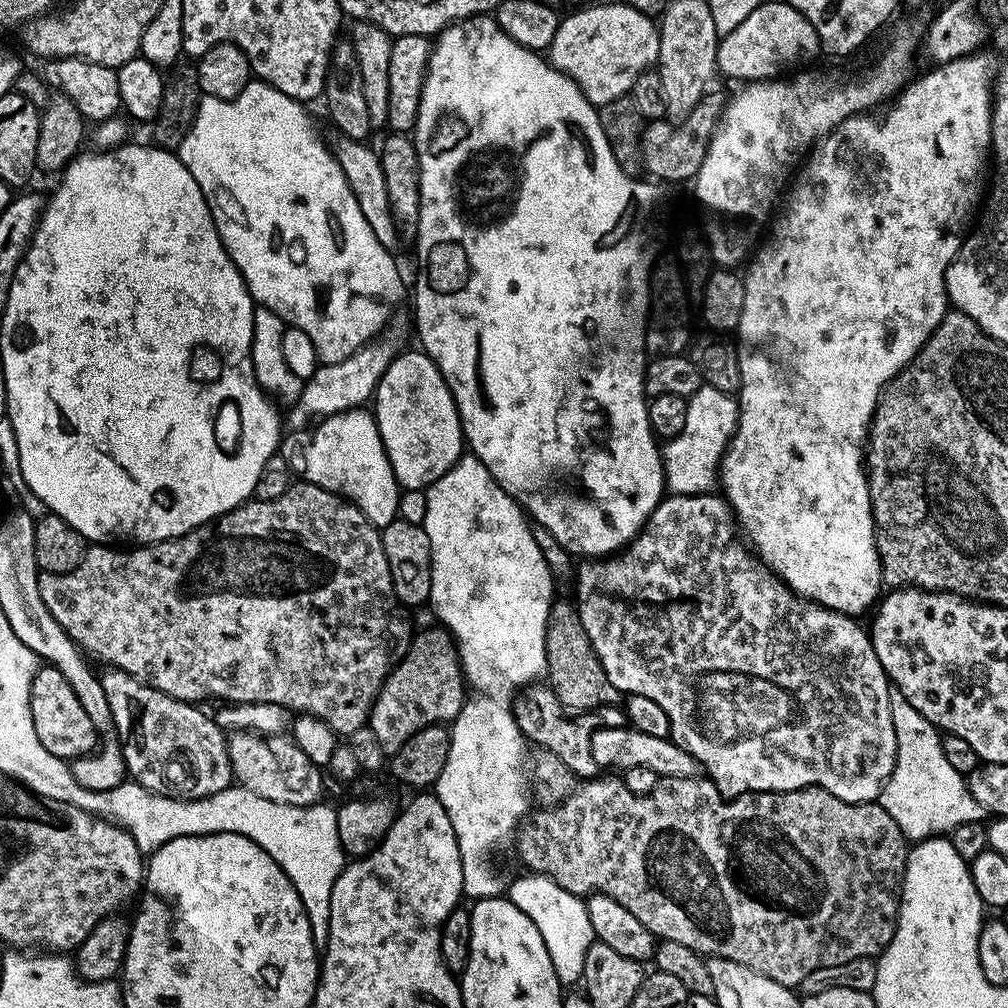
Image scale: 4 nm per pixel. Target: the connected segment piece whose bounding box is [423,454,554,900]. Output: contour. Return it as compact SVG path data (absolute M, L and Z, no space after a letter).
M471 454L461 455L459 460L454 462L454 466L450 466L450 470L446 470L446 474L442 474L442 478L438 478L425 491L426 498L426 514L423 522L426 530L426 538L430 538L430 546L432 547L432 577L430 578L430 598L428 604L432 612L437 616L439 623L447 628L452 634L452 639L456 642L456 647L460 653L460 666L464 670L464 678L469 689L476 691L476 697L469 699L463 706L462 710L456 715L455 720L450 724L450 754L446 754L446 766L442 766L442 774L436 779L434 785L434 795L442 802L442 806L446 806L446 814L450 814L450 826L454 826L454 834L458 838L458 850L462 858L462 878L464 896L472 900L488 899L492 896L498 896L503 893L504 881L500 876L500 872L496 869L496 864L492 860L488 860L496 852L496 847L499 844L504 844L513 839L514 833L520 827L525 819L526 813L529 811L530 796L526 791L526 772L520 767L525 767L526 752L524 756L524 746L526 747L526 739L522 730L515 720L513 712L513 700L521 689L527 688L533 682L539 681L541 677L547 673L546 666L546 622L550 614L550 606L554 599L552 593L552 584L554 585L554 577L552 571L548 568L546 558L542 554L542 550L538 546L538 542L534 542L534 534L532 533L533 525L530 523L529 517L526 515L523 508L516 503L516 500L506 494L506 490L502 490L502 486L497 480L492 477L490 470L480 459Z

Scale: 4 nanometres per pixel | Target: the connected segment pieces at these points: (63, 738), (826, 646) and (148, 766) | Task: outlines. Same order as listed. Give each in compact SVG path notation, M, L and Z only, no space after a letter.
M42 666L34 674L34 682L30 686L30 714L34 718L38 742L42 742L42 746L46 746L46 750L58 758L71 762L77 757L88 755L97 747L97 734L89 715L82 710L77 695L56 668Z
M665 495L627 548L619 554L592 558L581 564L584 565L581 568L579 565L574 580L574 603L582 618L582 626L586 626L586 634L590 634L590 642L602 662L602 670L606 670L610 682L621 694L642 695L662 706L669 719L670 739L698 761L718 791L731 798L744 792L793 792L799 788L821 788L834 794L834 798L842 798L842 802L851 804L867 804L879 797L894 770L896 735L894 718L890 718L893 689L882 662L878 662L878 654L874 654L869 629L865 625L863 628L859 619L815 604L785 586L764 566L760 557L750 551L723 495Z
M109 667L105 672L108 673L100 676L100 682L110 704L114 726L117 727L127 775L135 783L160 796L173 796L175 800L201 800L203 796L213 796L230 787L234 777L228 757L226 732L200 709L203 707L162 694L162 690L154 690L120 668Z

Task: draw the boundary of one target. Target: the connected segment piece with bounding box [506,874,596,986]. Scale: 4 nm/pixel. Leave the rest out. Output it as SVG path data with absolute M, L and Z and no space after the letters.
M523 874L524 876L520 876L516 881L513 882L512 885L510 883L506 888L506 896L507 899L512 900L514 902L514 906L518 906L518 910L522 910L522 914L526 914L526 918L530 918L530 922L534 922L534 926L538 926L538 934L542 934L542 942L546 942L546 950L550 950L550 962L554 962L554 970L558 974L558 978L560 979L561 985L568 986L568 984L572 984L581 979L584 974L584 963L586 962L586 950L591 946L591 944L596 940L596 935L594 934L594 930L590 926L590 916L588 914L588 906L587 903L581 897L575 896L574 894L570 894L570 890L562 890L562 886L558 886L558 882L554 882L551 876L542 876L539 874Z

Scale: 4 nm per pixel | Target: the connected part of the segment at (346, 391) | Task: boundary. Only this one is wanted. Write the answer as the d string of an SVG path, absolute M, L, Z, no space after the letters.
M393 315L388 327L380 333L378 342L365 344L350 358L342 358L342 362L321 363L320 369L312 377L307 377L296 404L287 409L287 427L289 424L292 428L306 427L305 429L307 429L313 422L319 421L329 413L345 412L351 408L367 405L367 400L369 403L375 397L378 382L382 378L382 374L386 374L390 362L405 351L407 344L404 343L408 340L410 320L409 317L407 320L406 317L400 315Z

